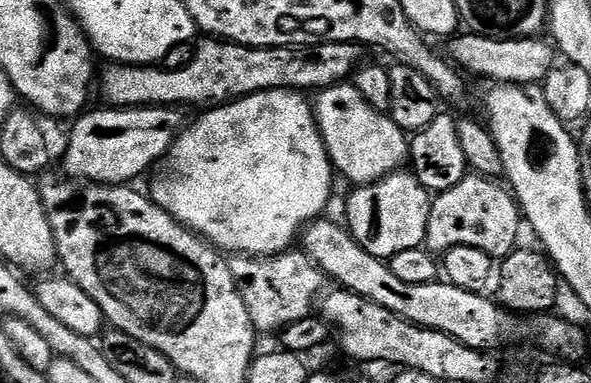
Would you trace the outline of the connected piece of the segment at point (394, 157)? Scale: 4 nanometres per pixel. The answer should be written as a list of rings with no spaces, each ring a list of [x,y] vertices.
[[[355,83],[332,84],[319,89],[311,101],[312,114],[324,139],[333,169],[353,185],[373,184],[409,163],[410,140],[404,129],[392,121],[391,115],[374,110],[358,94]]]

